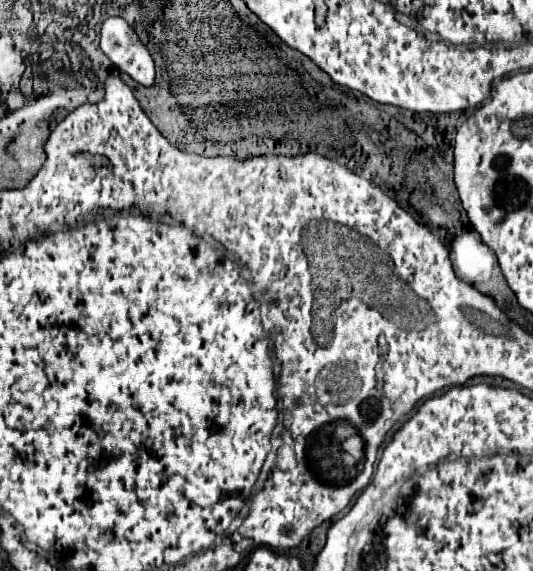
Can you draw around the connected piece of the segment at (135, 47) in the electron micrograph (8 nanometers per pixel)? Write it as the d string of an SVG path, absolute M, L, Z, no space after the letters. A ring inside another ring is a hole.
M111 16L101 28L101 50L105 56L123 72L127 72L135 82L151 86L155 80L153 58L147 48L137 38L135 30L119 16Z

